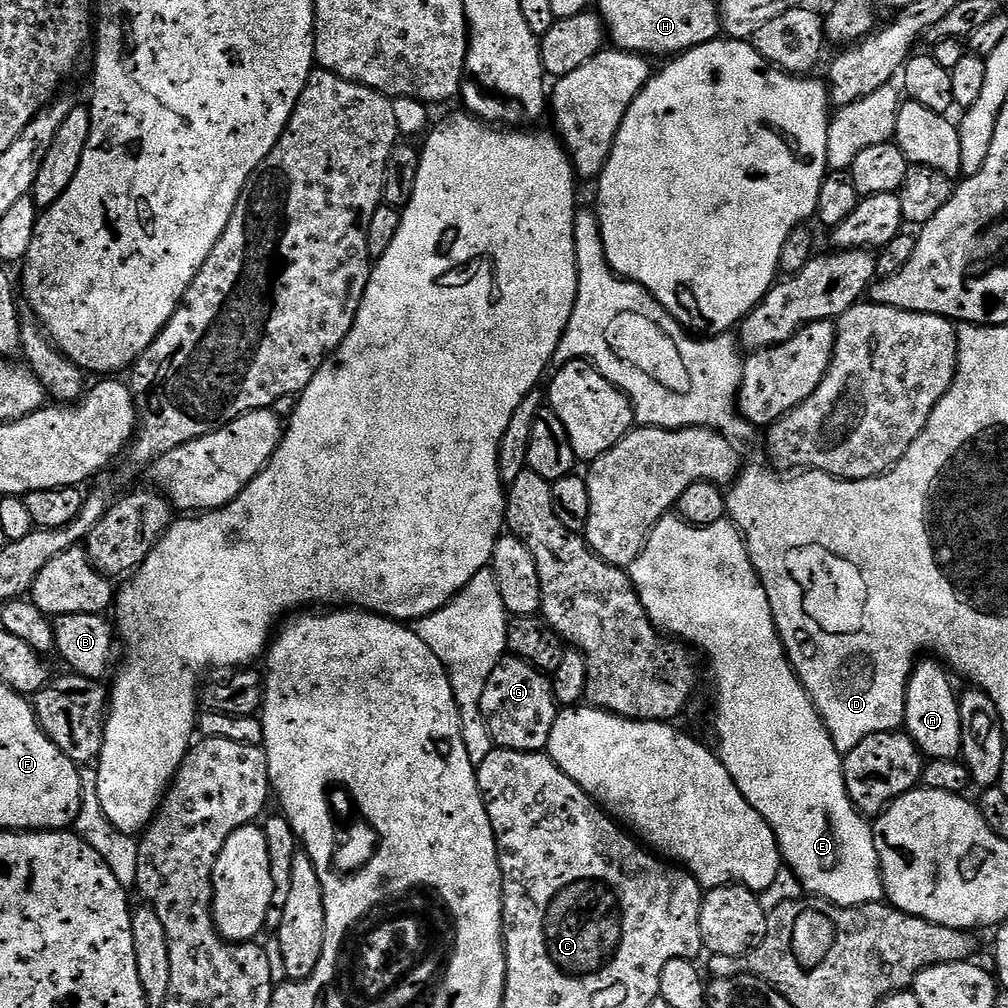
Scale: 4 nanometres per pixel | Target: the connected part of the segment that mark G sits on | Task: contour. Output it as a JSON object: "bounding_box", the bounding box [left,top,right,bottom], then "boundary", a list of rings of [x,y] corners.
{"bounding_box":[482,655,558,752],"boundary":[[[505,655],[498,666],[494,666],[490,682],[486,682],[486,690],[482,694],[482,714],[495,747],[519,752],[544,752],[558,715],[551,679],[522,657]]]}

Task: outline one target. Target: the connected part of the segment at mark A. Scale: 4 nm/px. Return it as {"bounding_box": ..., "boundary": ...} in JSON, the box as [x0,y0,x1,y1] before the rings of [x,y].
{"bounding_box":[904,658,962,760],"boundary":[[[936,658],[921,659],[908,679],[904,728],[928,760],[955,760],[962,750],[960,698],[957,689],[952,689],[951,679],[949,669]]]}

